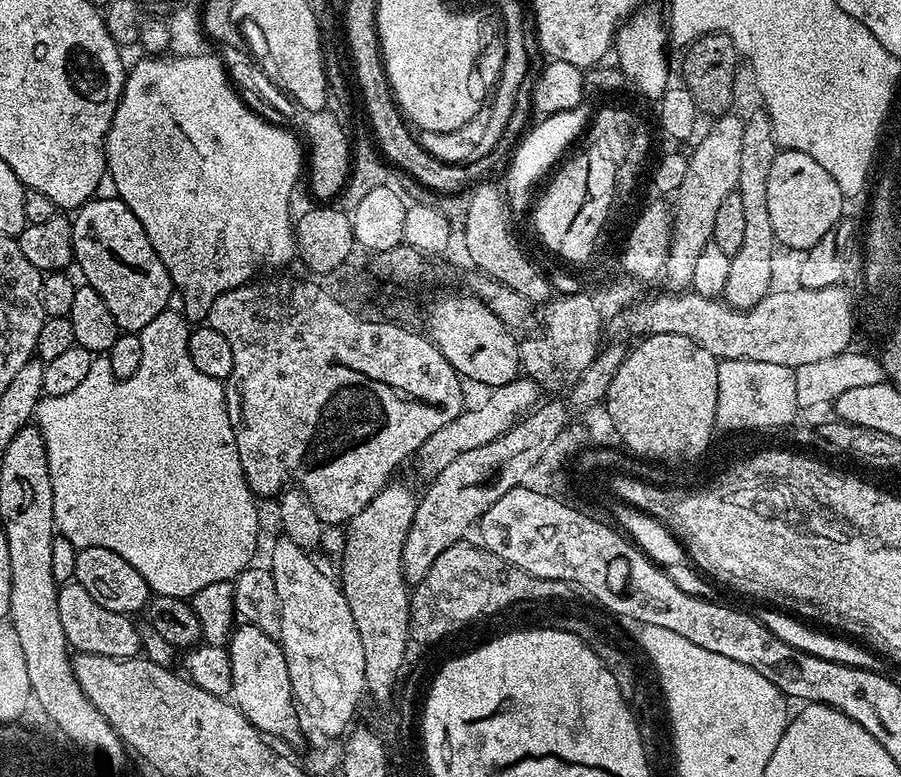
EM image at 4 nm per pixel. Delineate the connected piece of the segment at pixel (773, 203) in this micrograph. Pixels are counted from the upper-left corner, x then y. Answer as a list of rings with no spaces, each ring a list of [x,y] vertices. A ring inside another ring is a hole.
[[[777,151],[766,182],[766,206],[770,206],[770,226],[774,226],[777,245],[799,250],[814,247],[840,223],[845,215],[844,204],[846,198],[838,190],[838,182],[810,154]]]

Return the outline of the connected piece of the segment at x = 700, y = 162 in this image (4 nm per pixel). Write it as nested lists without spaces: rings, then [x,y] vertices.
[[[728,112],[718,116],[708,132],[697,139],[698,144],[688,156],[685,179],[674,193],[672,236],[662,275],[663,282],[672,287],[669,289],[691,289],[698,254],[702,254],[704,247],[711,243],[715,215],[718,214],[723,199],[735,191],[737,186],[744,120],[733,114]]]

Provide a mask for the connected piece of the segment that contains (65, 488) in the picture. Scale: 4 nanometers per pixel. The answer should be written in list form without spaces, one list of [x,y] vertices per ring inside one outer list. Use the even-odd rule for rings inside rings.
[[[171,314],[159,316],[158,318],[154,318],[154,322],[150,322],[150,326],[144,328],[142,333],[142,347],[140,350],[140,365],[136,373],[130,378],[126,378],[125,380],[117,378],[112,372],[112,367],[110,366],[107,355],[100,354],[93,359],[92,365],[90,366],[90,374],[86,374],[86,379],[74,390],[70,390],[70,394],[44,396],[40,401],[40,405],[36,408],[34,424],[35,427],[40,429],[40,433],[44,439],[46,454],[48,455],[48,465],[50,466],[50,482],[52,483],[52,497],[54,498],[54,506],[52,507],[54,510],[54,528],[59,535],[67,538],[77,550],[89,548],[90,546],[102,546],[106,550],[114,550],[114,554],[122,554],[124,552],[248,552],[248,536],[254,536],[255,544],[259,545],[261,543],[262,528],[260,527],[260,512],[256,509],[258,500],[257,497],[252,495],[250,486],[244,477],[242,462],[238,454],[238,446],[236,445],[236,431],[232,428],[232,416],[229,413],[228,403],[224,397],[224,384],[195,369],[191,358],[186,354],[188,351],[188,337],[184,334],[180,336],[181,317],[179,315],[176,316],[171,316]]]

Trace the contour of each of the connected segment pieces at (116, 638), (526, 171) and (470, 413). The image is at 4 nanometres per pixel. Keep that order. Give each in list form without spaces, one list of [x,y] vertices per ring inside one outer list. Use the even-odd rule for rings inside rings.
[[[69,582],[60,588],[58,614],[61,615],[68,645],[77,653],[100,654],[124,660],[137,657],[141,651],[137,623],[125,613],[99,606],[78,583]]]
[[[581,106],[562,110],[553,116],[543,117],[539,121],[541,124],[533,123],[528,131],[523,133],[520,143],[516,146],[516,151],[511,153],[506,175],[503,177],[503,179],[505,178],[504,184],[502,183],[502,191],[508,201],[508,207],[512,209],[513,213],[520,214],[524,211],[527,213],[533,207],[534,193],[537,191],[536,183],[540,179],[543,181],[549,175],[550,169],[569,151],[567,148],[576,139],[581,139],[582,133],[590,123],[590,112],[587,112],[586,109],[587,107]]]
[[[517,378],[491,389],[489,396],[492,397],[485,404],[480,404],[477,408],[469,407],[461,412],[458,419],[446,422],[442,430],[434,430],[434,434],[426,438],[424,447],[418,453],[421,474],[425,478],[434,477],[442,470],[446,470],[446,466],[450,466],[450,462],[454,462],[458,454],[466,450],[474,450],[478,446],[486,446],[498,437],[505,436],[516,425],[517,420],[537,403],[536,392],[538,393],[538,385],[527,378]]]

